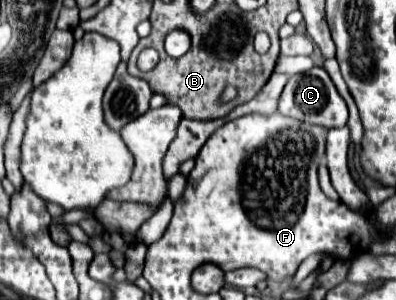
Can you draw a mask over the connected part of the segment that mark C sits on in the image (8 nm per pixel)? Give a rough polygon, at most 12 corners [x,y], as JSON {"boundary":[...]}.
{"boundary":[[317,66],[295,74],[279,112],[301,122],[347,124],[345,100]]}

